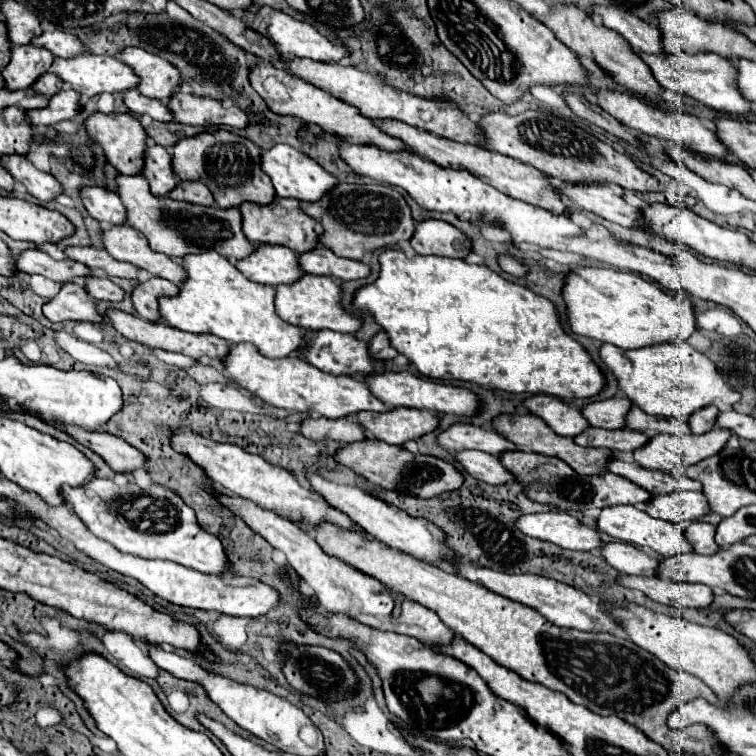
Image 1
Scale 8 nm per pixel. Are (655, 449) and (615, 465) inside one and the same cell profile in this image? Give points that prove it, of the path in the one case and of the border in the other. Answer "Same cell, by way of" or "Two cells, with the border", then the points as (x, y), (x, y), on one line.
Two cells, with the border (631, 459), (636, 464), (638, 464), (638, 466), (642, 466), (642, 468), (647, 468), (650, 470), (661, 470), (662, 472), (669, 473), (684, 472)

